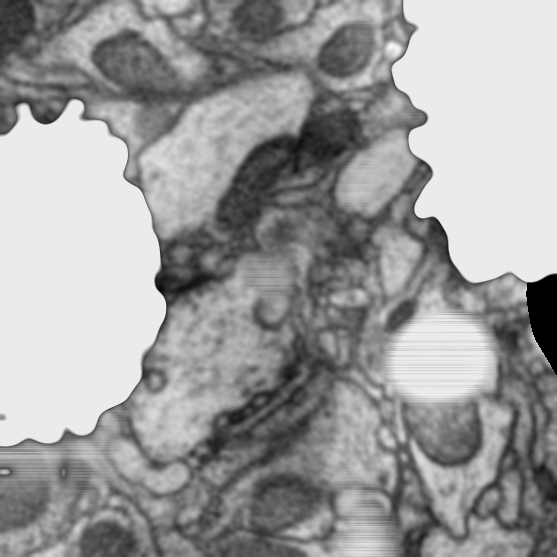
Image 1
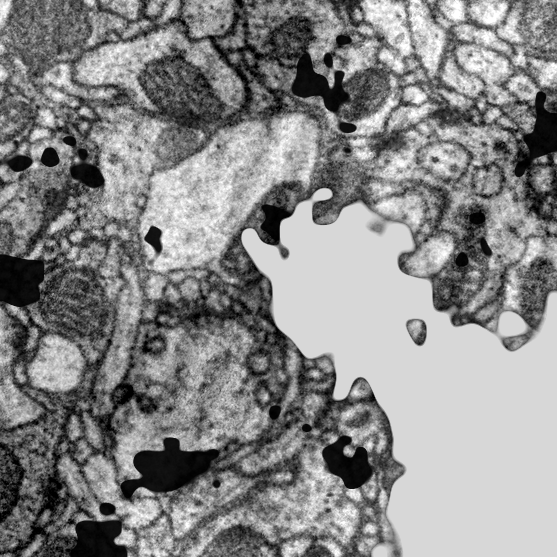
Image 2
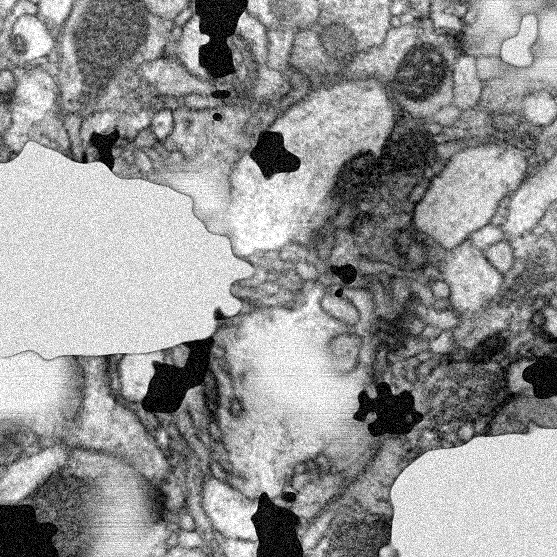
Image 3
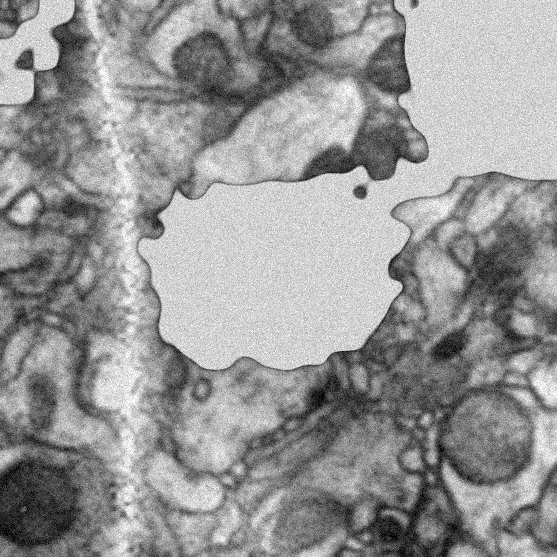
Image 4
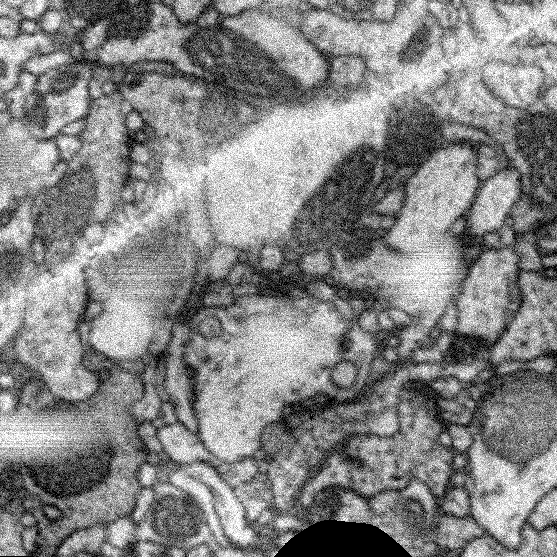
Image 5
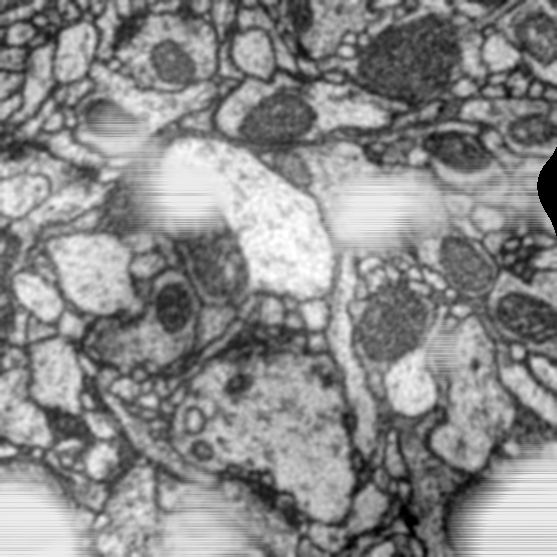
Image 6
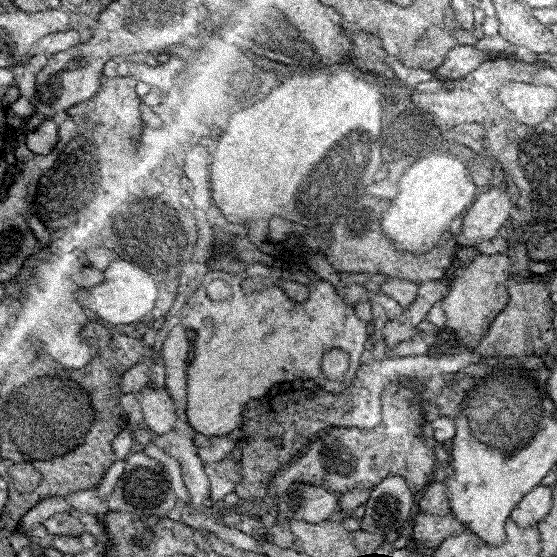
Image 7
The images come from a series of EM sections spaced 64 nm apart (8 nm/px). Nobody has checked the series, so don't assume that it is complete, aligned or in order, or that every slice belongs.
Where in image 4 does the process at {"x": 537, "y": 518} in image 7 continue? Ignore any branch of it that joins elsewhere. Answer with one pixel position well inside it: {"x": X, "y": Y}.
{"x": 525, "y": 519}

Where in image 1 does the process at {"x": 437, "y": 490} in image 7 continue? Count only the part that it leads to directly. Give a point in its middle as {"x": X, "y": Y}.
{"x": 414, "y": 492}

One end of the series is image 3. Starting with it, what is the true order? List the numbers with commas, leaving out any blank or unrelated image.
3, 4, 1, 2, 6, 5, 7

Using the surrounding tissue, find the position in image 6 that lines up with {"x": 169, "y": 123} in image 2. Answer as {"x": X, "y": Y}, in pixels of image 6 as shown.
{"x": 293, "y": 148}

